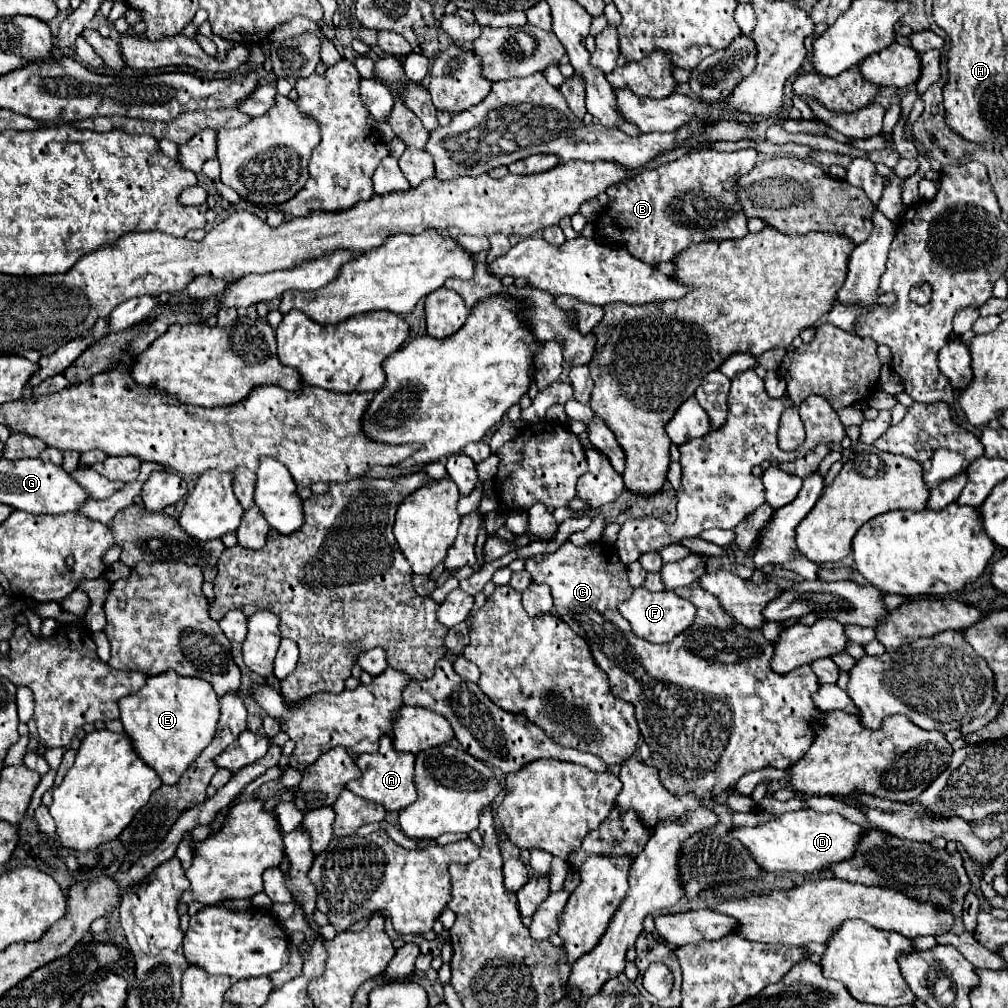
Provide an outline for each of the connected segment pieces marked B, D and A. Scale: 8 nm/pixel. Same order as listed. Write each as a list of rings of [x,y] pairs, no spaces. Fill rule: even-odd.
[[[703,149],[691,155],[683,155],[671,163],[665,163],[657,169],[643,169],[629,181],[615,183],[607,189],[607,195],[611,199],[611,207],[603,213],[601,221],[609,217],[611,225],[609,227],[597,227],[595,229],[595,239],[607,239],[609,243],[627,243],[627,251],[635,255],[637,259],[645,263],[659,263],[659,261],[673,261],[673,257],[689,247],[691,243],[701,243],[701,241],[723,241],[723,239],[741,239],[747,235],[747,217],[731,191],[737,177],[743,173],[749,173],[755,165],[757,151],[755,149],[741,149],[733,153],[719,153],[713,149]],[[687,193],[693,193],[701,197],[707,207],[677,207]]]
[[[807,807],[773,815],[771,821],[757,823],[755,827],[733,827],[729,831],[765,871],[793,871],[805,875],[825,871],[835,861],[851,859],[861,833],[861,825],[849,823],[839,813],[817,813]]]
[[[389,735],[381,737],[377,753],[363,753],[363,755],[359,755],[359,759],[355,763],[361,769],[361,779],[347,783],[347,789],[353,791],[355,795],[383,805],[385,811],[401,811],[417,799],[417,791],[415,791],[415,785],[413,785],[415,755],[395,751]]]

